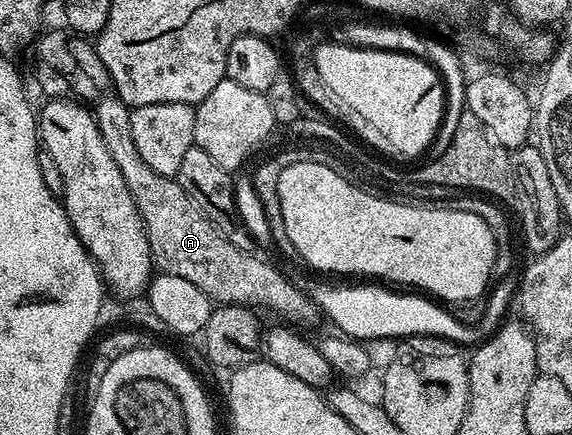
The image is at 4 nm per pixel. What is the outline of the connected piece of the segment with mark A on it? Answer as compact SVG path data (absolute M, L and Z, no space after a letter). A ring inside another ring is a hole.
M113 93L99 95L102 96L98 104L92 107L92 114L100 129L100 137L104 137L104 145L108 145L108 153L112 153L112 161L116 161L120 173L124 173L132 201L136 201L142 228L148 237L153 266L163 275L192 281L200 293L218 305L249 305L254 309L267 307L283 315L287 324L299 328L312 327L318 319L321 320L321 312L303 288L301 291L292 280L285 279L272 264L257 259L254 253L236 249L236 245L232 245L232 241L220 234L210 224L208 217L204 217L204 213L192 205L192 197L180 189L177 178L156 173L140 157L132 141L131 108Z

